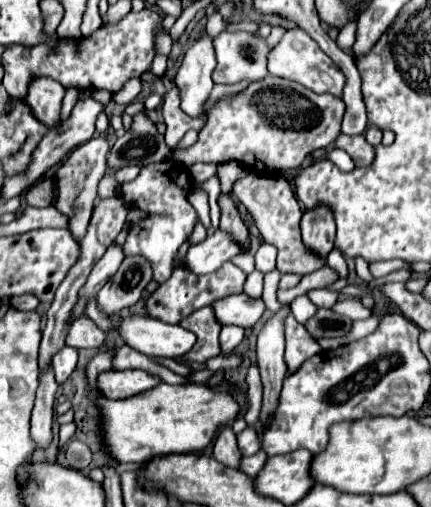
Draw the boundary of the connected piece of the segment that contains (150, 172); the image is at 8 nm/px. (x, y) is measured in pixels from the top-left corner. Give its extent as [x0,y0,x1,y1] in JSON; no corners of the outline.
[120,158,196,284]

